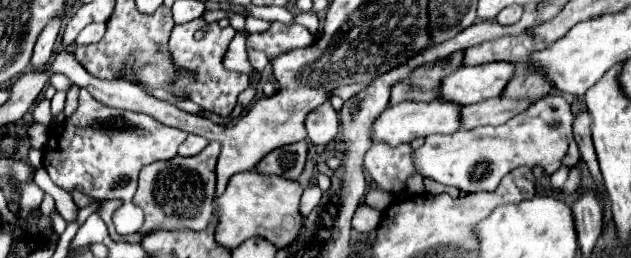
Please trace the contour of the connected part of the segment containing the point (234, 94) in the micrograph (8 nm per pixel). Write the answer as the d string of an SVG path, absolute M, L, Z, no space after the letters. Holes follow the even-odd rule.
M200 16L192 22L176 24L172 38L170 38L170 48L172 48L172 54L176 58L176 64L180 68L192 70L196 74L196 80L178 78L176 84L180 84L180 88L186 88L192 102L200 104L204 110L210 110L210 112L222 114L222 116L228 116L234 110L234 106L238 102L238 94L248 88L248 76L246 74L230 72L222 66L222 54L224 54L224 48L228 46L228 42L232 40L232 36L234 36L234 28L220 28L218 22L206 24L206 20ZM198 28L206 28L206 38L200 42L194 40L194 32Z

